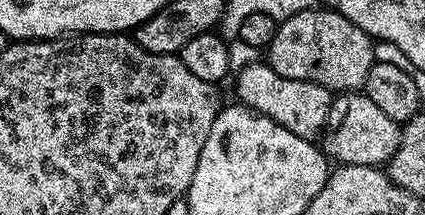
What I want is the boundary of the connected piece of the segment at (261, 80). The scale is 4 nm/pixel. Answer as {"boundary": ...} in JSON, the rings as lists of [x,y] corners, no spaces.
{"boundary":[[[264,60],[241,68],[236,78],[236,94],[240,97],[237,98],[239,105],[274,120],[274,124],[282,124],[282,128],[294,132],[294,136],[309,140],[323,135],[334,97],[333,91],[322,84],[314,84],[310,80],[286,80],[286,76],[278,76],[278,72],[274,72],[274,68],[270,68]]]}

